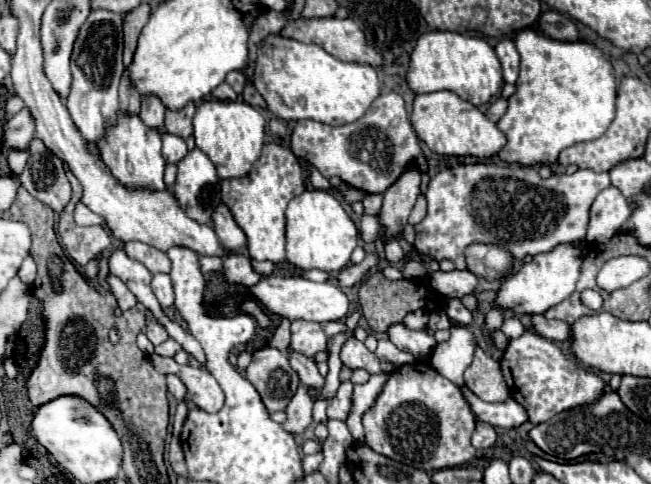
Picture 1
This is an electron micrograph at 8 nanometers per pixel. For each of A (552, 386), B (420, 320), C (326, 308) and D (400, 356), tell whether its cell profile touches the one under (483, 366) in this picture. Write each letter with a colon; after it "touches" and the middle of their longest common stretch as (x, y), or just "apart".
A: touches (504, 378)
B: apart
C: apart
D: apart

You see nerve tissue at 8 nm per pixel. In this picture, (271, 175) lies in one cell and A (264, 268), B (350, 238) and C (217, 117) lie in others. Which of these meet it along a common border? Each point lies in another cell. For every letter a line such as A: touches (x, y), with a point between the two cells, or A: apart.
A: touches (264, 260)
B: touches (284, 223)
C: touches (250, 170)

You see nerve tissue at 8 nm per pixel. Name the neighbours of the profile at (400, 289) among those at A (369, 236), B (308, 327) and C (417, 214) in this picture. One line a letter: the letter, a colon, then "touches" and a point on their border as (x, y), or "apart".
A: apart
B: apart
C: apart

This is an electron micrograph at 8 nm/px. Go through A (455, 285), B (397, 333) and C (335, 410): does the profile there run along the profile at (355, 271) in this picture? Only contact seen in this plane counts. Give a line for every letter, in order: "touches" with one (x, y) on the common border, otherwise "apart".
A: apart
B: apart
C: apart

